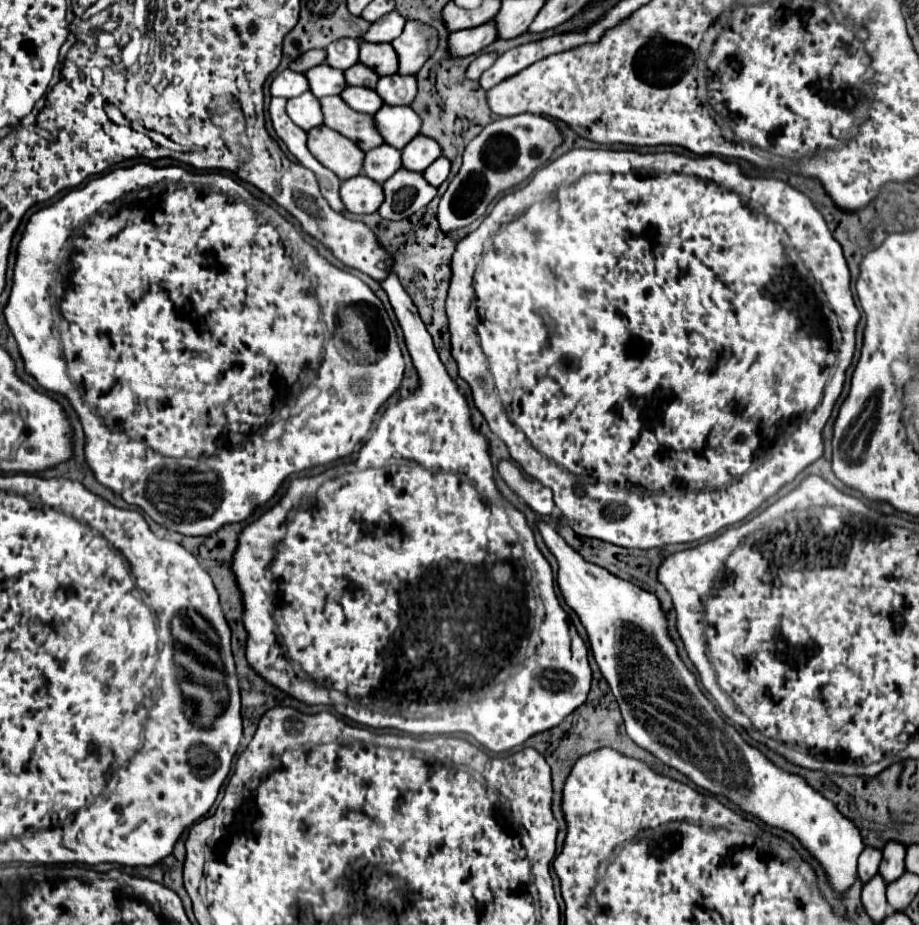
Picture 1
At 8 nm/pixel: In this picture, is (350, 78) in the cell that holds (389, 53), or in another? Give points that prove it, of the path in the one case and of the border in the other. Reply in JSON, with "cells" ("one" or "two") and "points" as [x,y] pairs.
{"cells":"two","points":[[358,62],[362,63],[363,65],[369,66],[371,69],[376,70],[377,75],[380,78]]}

